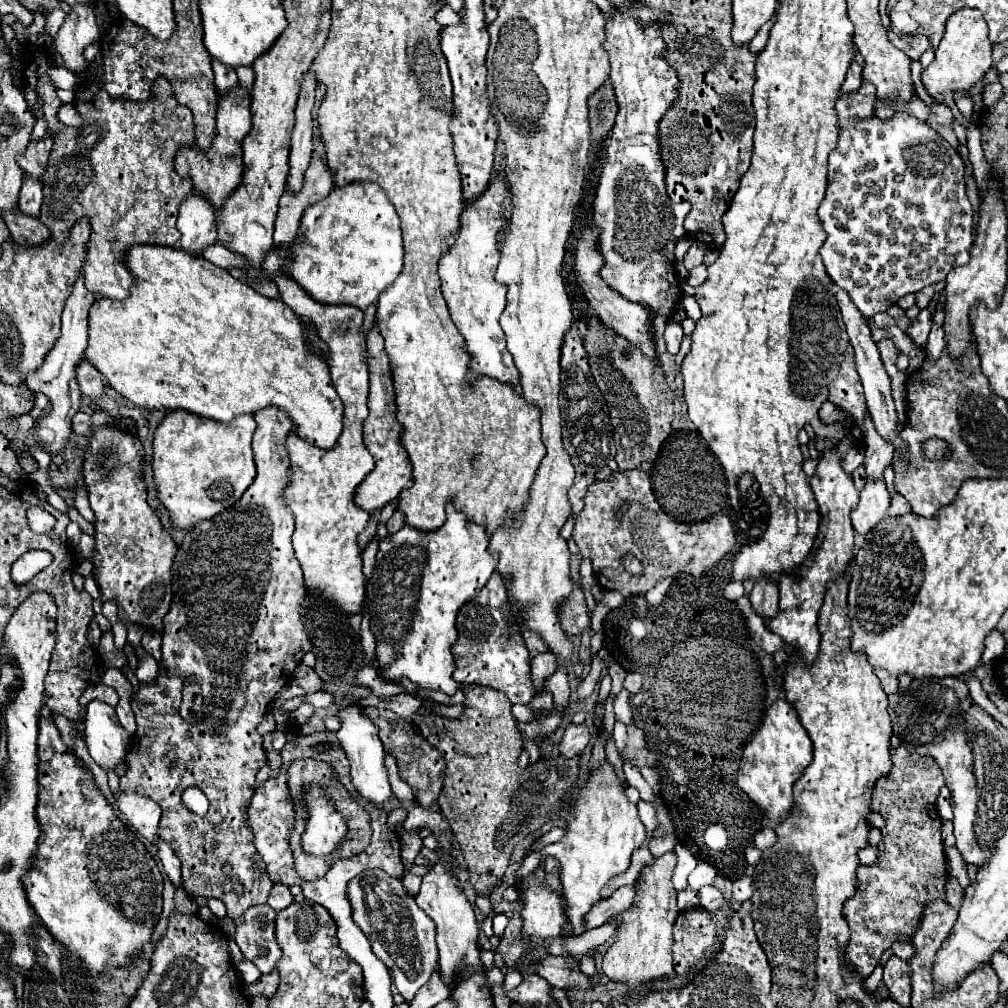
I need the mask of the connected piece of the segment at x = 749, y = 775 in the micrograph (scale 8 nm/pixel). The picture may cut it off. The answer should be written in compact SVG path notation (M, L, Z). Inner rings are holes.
M780 698L766 710L760 728L746 744L736 780L738 786L750 796L752 802L760 806L760 810L768 818L782 820L788 816L788 810L794 804L792 786L802 776L802 772L810 762L812 762L812 740L802 728L796 710L784 698Z

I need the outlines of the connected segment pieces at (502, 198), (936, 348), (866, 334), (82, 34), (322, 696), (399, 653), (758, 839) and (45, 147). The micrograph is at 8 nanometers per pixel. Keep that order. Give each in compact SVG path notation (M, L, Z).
M498 174L492 178L490 188L472 204L468 204L462 212L462 226L456 238L456 244L446 252L440 260L440 280L442 292L448 302L450 314L454 324L458 326L460 334L466 342L466 352L470 354L468 364L468 384L474 384L478 378L488 376L504 384L512 384L514 390L520 394L520 374L514 366L512 354L506 348L504 332L500 328L500 314L506 306L506 286L494 280L494 272L500 260L498 250L498 232L510 222L512 204L510 194L506 190L504 176Z
M934 324L932 330L930 330L928 344L926 344L928 354L930 354L932 360L938 360L940 358L940 352L944 350L944 344L946 344L946 340L944 340L944 328L938 326L938 324Z
M840 290L838 292L838 304L840 304L840 310L842 310L842 316L844 316L844 324L846 324L846 332L848 332L848 338L850 338L850 344L854 348L854 358L856 358L856 370L860 374L860 382L864 386L864 396L866 396L866 406L868 406L868 412L872 416L872 422L876 426L876 430L880 432L880 436L892 440L892 444L896 448L902 450L902 446L906 446L900 438L900 434L896 434L896 412L894 412L894 400L892 400L892 392L890 392L890 378L884 370L884 364L880 360L880 354L878 354L878 348L870 336L870 328L868 328L868 320L858 312L858 308L852 304L850 296Z
M90 4L82 6L70 6L70 12L64 20L64 24L58 30L58 36L54 40L54 48L62 54L64 68L72 72L86 70L88 62L82 58L84 46L96 42L100 36L100 28L96 24L96 16Z
M316 692L316 694L306 694L306 698L304 698L304 702L306 704L312 704L314 708L328 708L330 704L332 704L332 694L328 694L328 692Z
M448 506L446 522L432 532L414 530L412 526L404 526L394 536L380 540L380 548L376 554L374 574L366 588L368 612L372 616L370 626L376 638L376 658L384 676L388 680L408 678L414 684L440 690L446 694L454 694L458 684L452 678L454 672L454 656L450 646L456 642L456 614L464 602L474 598L486 584L486 580L496 570L498 554L490 554L488 550L488 534L484 526L476 526L462 512Z
M762 828L762 830L754 836L754 846L756 846L758 850L770 848L774 842L776 842L776 834L774 834L772 828Z
M42 138L38 142L30 142L26 152L18 156L20 168L32 178L42 178L42 174L46 172L50 148L52 148L52 138Z

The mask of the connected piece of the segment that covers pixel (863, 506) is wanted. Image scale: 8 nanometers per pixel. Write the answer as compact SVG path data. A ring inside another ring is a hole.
M866 478L866 484L860 492L860 500L856 508L852 510L852 526L858 534L868 534L888 512L890 506L890 494L886 490L884 478L870 480Z

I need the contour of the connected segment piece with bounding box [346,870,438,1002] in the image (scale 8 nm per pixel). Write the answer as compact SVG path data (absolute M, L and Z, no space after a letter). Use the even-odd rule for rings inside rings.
M366 870L358 878L350 880L348 900L352 904L352 920L360 926L366 938L372 942L374 954L390 966L394 984L406 1002L430 980L438 962L438 950L434 942L434 922L414 902L400 878L390 878L384 870Z

